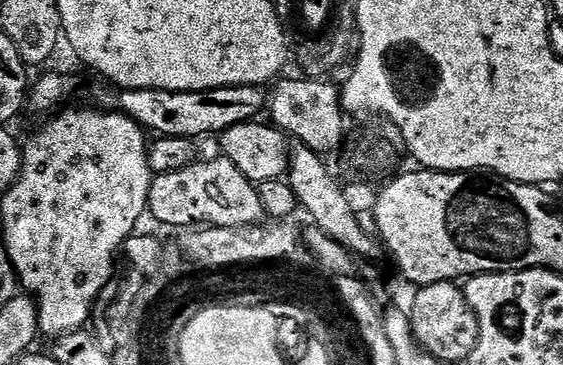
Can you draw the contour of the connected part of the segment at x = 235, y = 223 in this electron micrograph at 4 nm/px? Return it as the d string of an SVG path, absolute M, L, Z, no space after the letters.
M217 157L217 159L210 159L205 163L205 161L199 161L193 163L192 165L185 167L184 169L178 169L176 173L164 173L163 175L155 174L150 180L150 192L148 193L148 201L146 202L148 208L149 218L154 218L156 222L163 223L166 227L184 227L183 229L194 229L201 225L203 228L210 227L230 227L230 228L243 228L250 229L255 225L261 224L264 219L264 212L262 209L262 202L258 196L256 190L256 184L244 177L243 173L240 173L240 169L232 163L232 161L223 158Z

